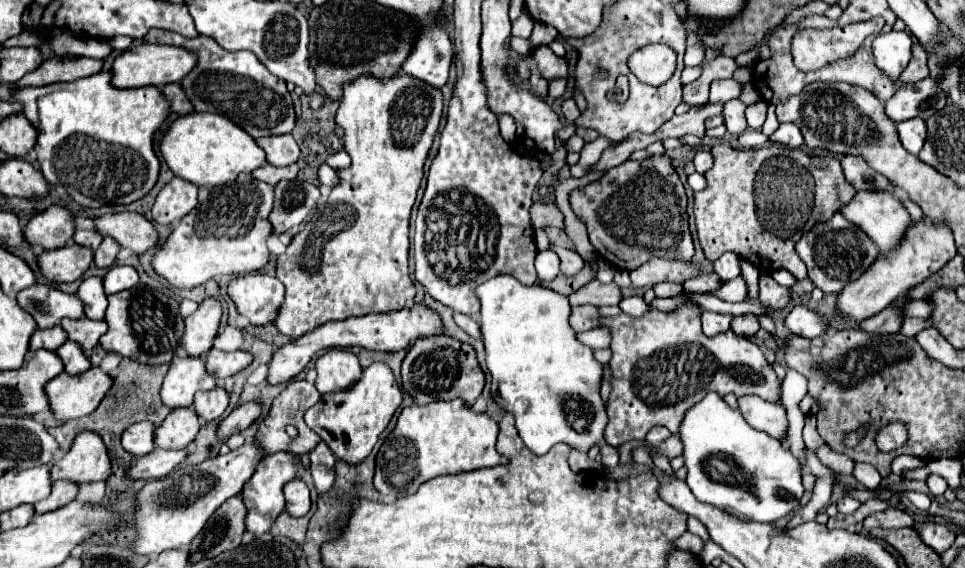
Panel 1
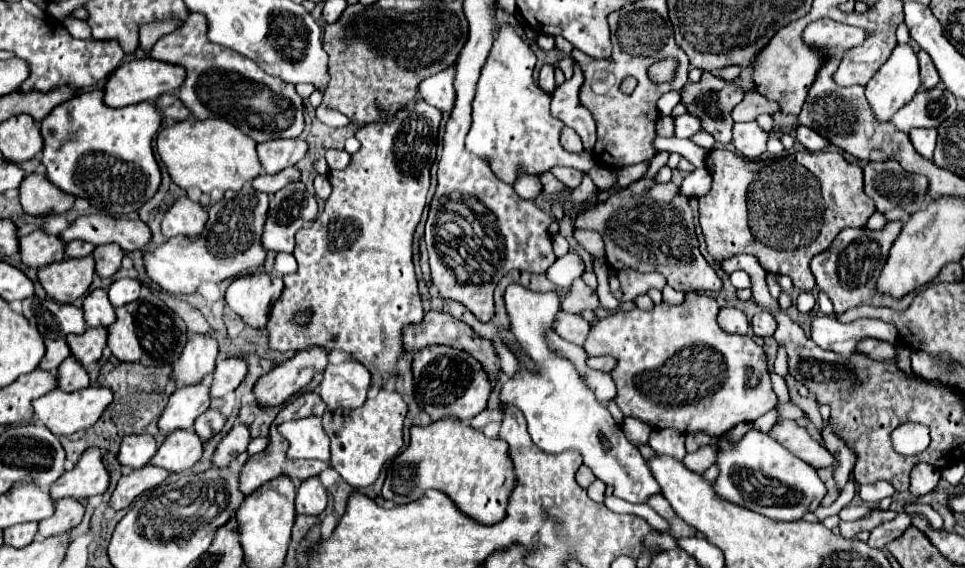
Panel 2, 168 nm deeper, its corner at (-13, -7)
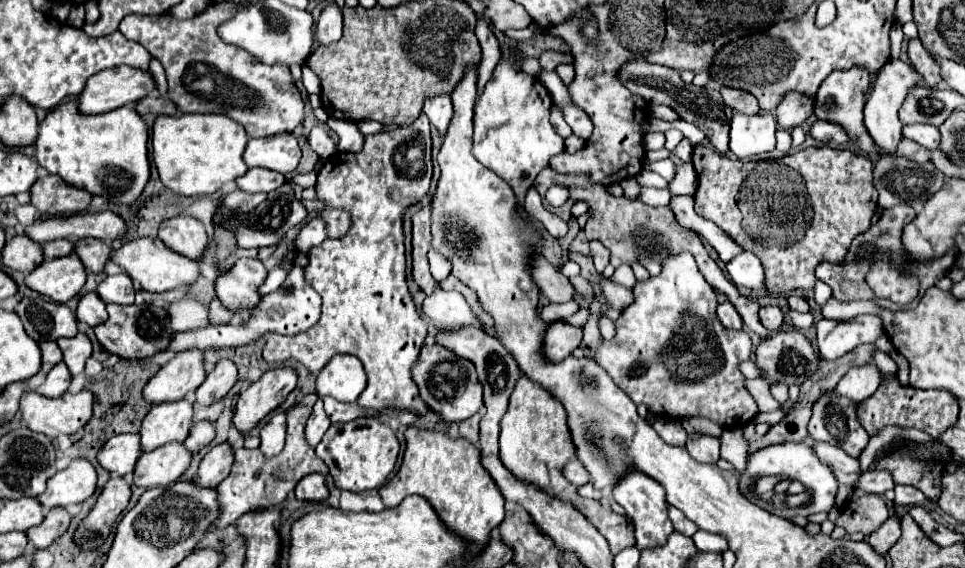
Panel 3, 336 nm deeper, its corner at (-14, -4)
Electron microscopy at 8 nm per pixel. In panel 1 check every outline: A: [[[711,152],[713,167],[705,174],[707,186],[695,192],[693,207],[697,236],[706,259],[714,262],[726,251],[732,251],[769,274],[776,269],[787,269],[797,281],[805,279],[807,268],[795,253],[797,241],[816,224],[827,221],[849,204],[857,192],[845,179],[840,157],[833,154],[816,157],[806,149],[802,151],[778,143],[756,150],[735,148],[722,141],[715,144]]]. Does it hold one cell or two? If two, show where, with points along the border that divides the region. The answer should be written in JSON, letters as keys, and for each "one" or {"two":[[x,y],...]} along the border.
{"A":"one"}

